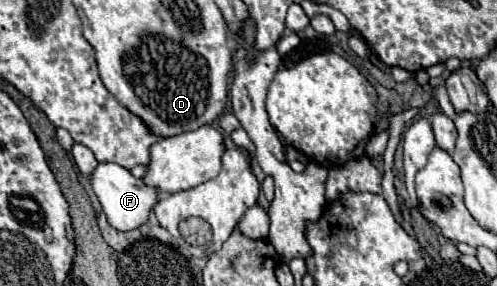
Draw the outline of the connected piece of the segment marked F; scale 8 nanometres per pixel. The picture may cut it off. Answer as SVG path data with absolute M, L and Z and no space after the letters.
M100 163L90 177L90 183L102 205L102 211L104 211L110 227L114 227L116 231L122 231L122 233L128 233L128 231L134 231L134 229L146 225L150 211L158 203L158 189L146 185L142 179L136 179L128 169L116 165L116 163Z

